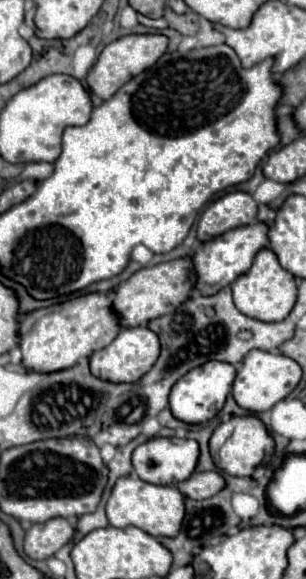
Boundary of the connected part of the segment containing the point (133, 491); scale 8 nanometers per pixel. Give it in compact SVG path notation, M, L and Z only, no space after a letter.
M136 476L118 478L106 502L106 516L110 526L136 526L150 536L176 536L184 518L184 496L174 486L154 486Z

